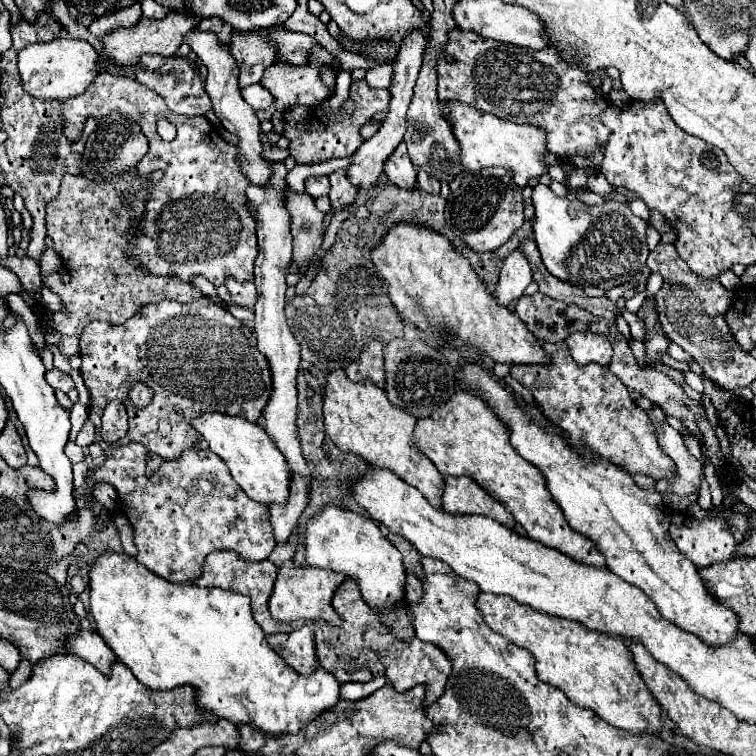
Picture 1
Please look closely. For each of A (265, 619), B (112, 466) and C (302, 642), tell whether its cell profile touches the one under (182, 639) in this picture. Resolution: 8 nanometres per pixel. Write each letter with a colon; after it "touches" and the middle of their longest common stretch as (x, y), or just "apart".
A: touches (235, 592)
B: touches (158, 575)
C: touches (286, 661)

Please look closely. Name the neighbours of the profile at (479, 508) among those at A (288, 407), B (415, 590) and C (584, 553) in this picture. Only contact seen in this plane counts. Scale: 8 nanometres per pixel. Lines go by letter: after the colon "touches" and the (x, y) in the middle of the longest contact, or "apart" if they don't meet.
A: apart
B: apart
C: touches (486, 492)

